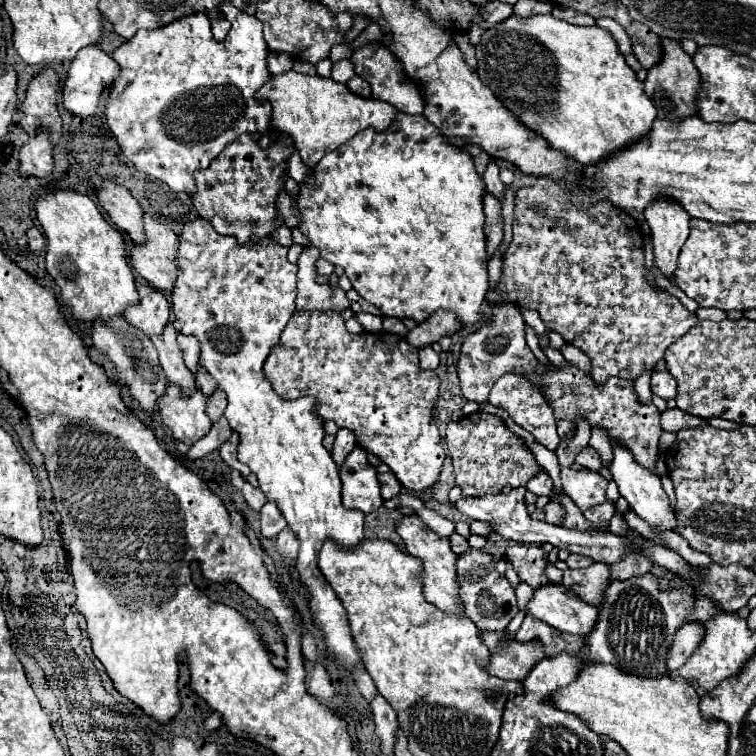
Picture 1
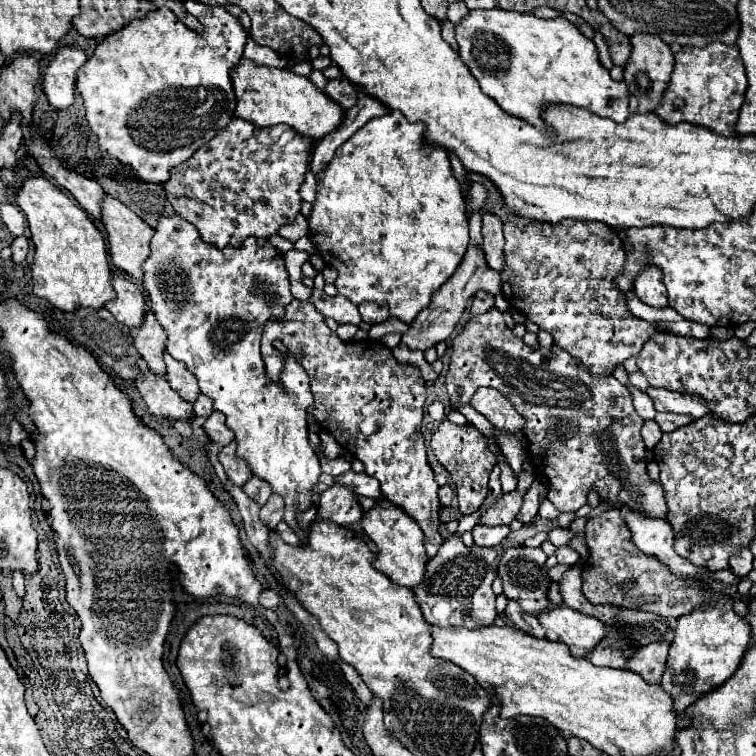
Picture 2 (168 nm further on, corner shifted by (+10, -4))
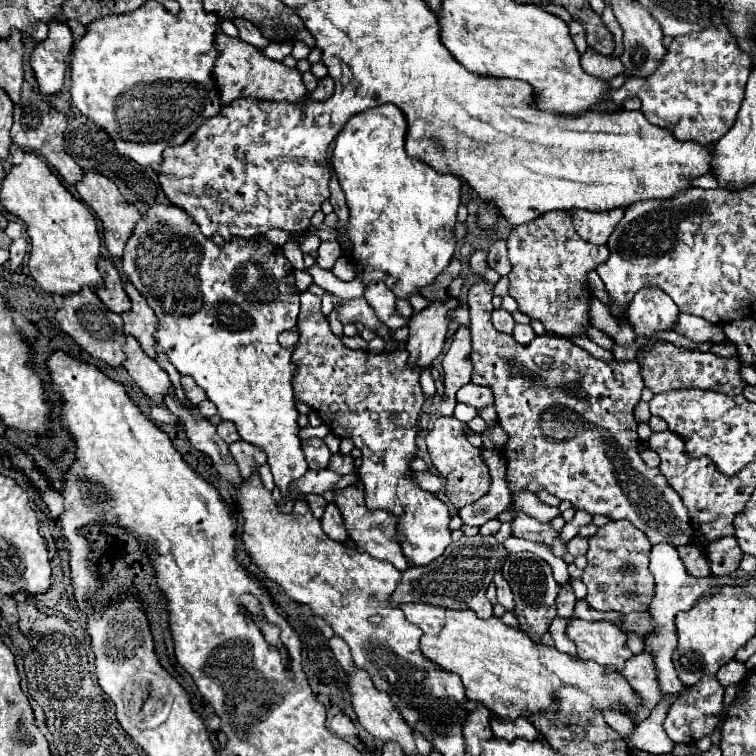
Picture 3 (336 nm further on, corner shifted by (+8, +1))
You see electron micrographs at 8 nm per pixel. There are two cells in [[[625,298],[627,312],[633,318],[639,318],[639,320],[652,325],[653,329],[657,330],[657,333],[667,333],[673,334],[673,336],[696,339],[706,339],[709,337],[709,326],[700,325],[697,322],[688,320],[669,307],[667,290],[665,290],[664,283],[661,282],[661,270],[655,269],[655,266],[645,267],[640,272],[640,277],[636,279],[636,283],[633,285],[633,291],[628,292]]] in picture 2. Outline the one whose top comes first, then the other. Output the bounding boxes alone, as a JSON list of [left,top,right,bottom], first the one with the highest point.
[[633,266,669,309],[625,291,710,339]]

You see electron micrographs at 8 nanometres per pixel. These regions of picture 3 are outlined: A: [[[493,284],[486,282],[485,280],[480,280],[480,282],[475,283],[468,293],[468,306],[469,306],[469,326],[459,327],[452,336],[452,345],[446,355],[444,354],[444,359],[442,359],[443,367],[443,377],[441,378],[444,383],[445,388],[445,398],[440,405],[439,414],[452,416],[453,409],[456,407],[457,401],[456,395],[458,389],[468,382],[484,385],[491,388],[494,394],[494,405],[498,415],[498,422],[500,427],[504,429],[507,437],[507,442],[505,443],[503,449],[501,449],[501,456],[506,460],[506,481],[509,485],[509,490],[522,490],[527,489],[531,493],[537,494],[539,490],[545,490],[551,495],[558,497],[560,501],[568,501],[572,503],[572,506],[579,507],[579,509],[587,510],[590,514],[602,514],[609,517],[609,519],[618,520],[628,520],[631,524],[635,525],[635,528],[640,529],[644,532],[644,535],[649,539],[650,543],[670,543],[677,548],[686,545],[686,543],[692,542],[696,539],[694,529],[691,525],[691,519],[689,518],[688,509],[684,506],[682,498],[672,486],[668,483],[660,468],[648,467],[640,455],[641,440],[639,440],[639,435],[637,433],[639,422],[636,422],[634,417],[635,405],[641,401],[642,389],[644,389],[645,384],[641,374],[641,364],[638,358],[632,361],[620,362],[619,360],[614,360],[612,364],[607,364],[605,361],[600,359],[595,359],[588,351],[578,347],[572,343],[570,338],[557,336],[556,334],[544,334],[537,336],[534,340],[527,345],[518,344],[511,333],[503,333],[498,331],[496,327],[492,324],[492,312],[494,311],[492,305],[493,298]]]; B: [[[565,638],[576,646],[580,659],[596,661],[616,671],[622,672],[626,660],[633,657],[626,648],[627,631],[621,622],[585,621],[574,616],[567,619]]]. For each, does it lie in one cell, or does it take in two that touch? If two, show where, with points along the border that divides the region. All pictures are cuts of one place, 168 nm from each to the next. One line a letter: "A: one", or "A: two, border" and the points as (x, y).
A: two, border (469, 326), (471, 339), (470, 361), (472, 365), (471, 381)
B: one

